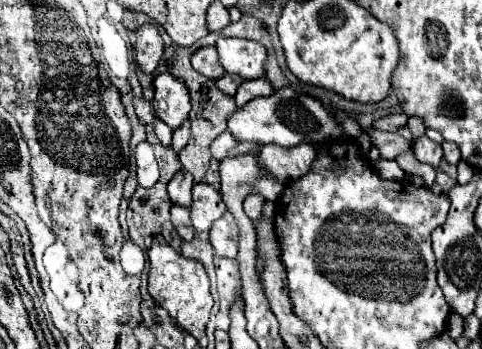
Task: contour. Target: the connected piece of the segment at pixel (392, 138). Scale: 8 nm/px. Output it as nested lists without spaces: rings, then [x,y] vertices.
[[[369,130],[367,132],[373,146],[379,148],[381,158],[389,158],[393,160],[395,156],[399,156],[401,152],[405,152],[409,148],[409,142],[399,134],[399,132],[381,132],[381,130]]]

